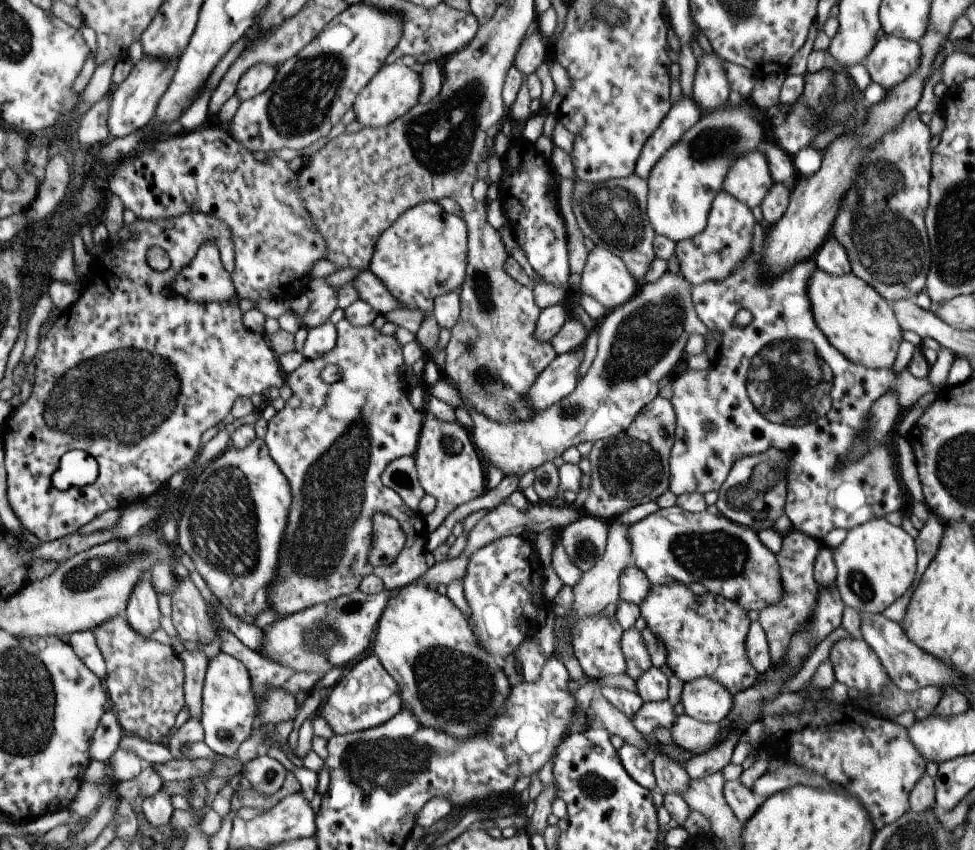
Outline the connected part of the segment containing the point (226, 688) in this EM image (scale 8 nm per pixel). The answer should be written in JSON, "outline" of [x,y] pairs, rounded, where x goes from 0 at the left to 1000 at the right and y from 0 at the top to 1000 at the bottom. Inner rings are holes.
{"outline":[[[228,765],[213,776],[211,789],[207,802],[207,822],[205,851],[209,861],[207,871],[218,885],[227,889],[241,891],[244,878],[256,865],[258,855],[262,853],[263,833],[258,809],[256,808],[256,795],[251,782],[242,774],[231,769]]]}

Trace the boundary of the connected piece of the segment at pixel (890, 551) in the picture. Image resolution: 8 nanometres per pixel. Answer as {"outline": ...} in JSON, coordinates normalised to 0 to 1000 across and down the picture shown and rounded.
{"outline":[[[905,608],[894,611],[867,628],[867,634],[853,647],[856,666],[856,691],[868,712],[881,722],[904,722],[934,691],[939,671],[937,634],[923,619],[916,619]]]}

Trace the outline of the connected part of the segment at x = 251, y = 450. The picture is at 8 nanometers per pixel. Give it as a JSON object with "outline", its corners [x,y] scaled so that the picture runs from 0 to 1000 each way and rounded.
{"outline":[[[262,514],[248,528],[234,524],[213,544],[200,562],[200,579],[197,573],[182,614],[179,644],[196,656],[200,671],[222,706],[251,732],[259,733],[262,722],[277,718],[273,692],[281,685],[285,672],[284,645],[298,585],[294,564],[278,541],[271,516]]]}

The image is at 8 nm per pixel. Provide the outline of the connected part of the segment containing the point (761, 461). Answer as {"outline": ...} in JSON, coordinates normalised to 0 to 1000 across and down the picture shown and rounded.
{"outline":[[[792,526],[779,534],[762,536],[754,541],[748,551],[744,566],[734,579],[735,588],[732,594],[736,605],[775,627],[794,621],[796,611],[804,602],[807,581],[805,560],[807,560],[807,532]]]}

